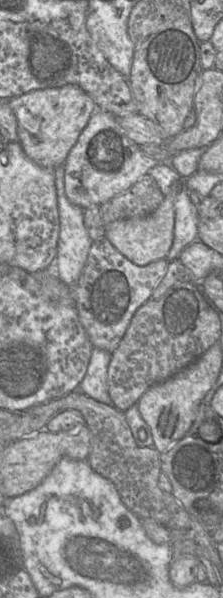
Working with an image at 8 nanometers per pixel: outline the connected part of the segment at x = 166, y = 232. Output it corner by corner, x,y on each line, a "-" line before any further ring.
180,178
177,183
172,185
170,193
165,196
160,206
150,215
141,218
129,218
114,221
106,227
106,237
112,245
127,259
138,266
148,265
156,260
165,259
172,246
174,237
174,221
175,221
175,208
174,202
177,194
183,188
181,181
185,178

